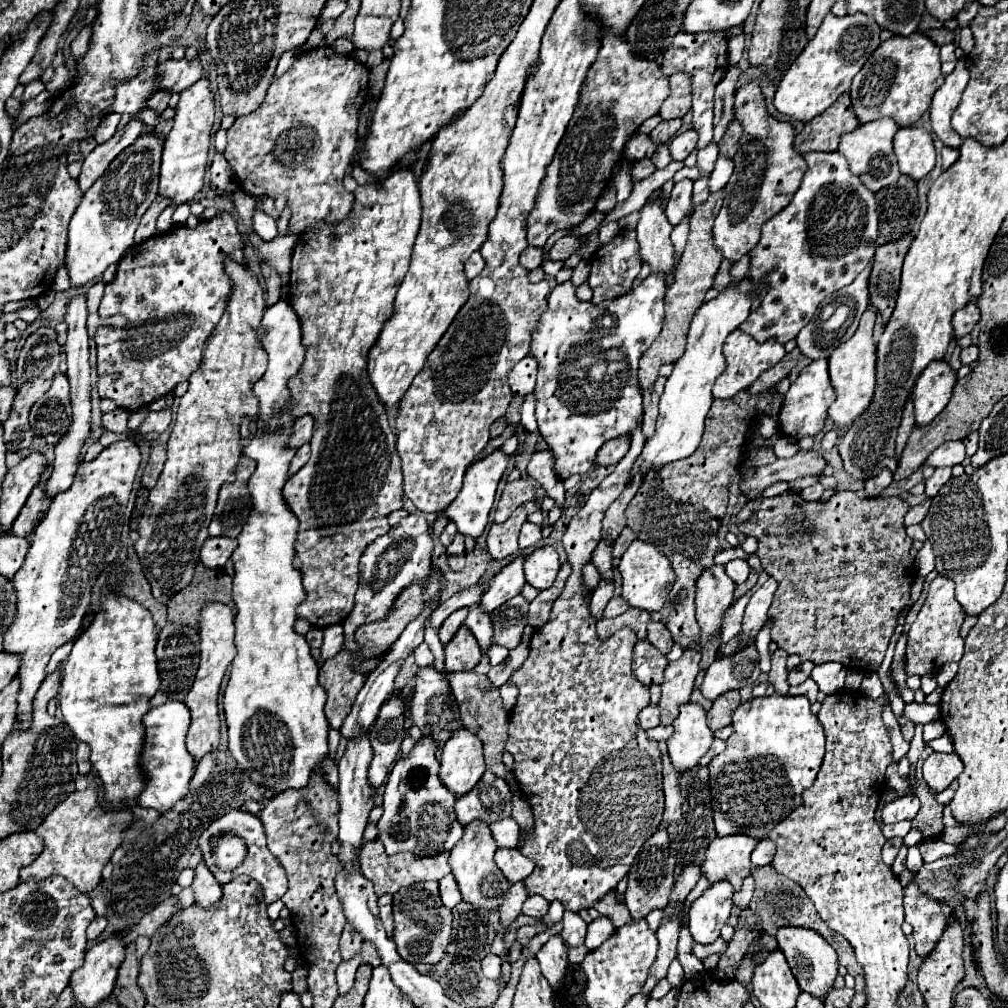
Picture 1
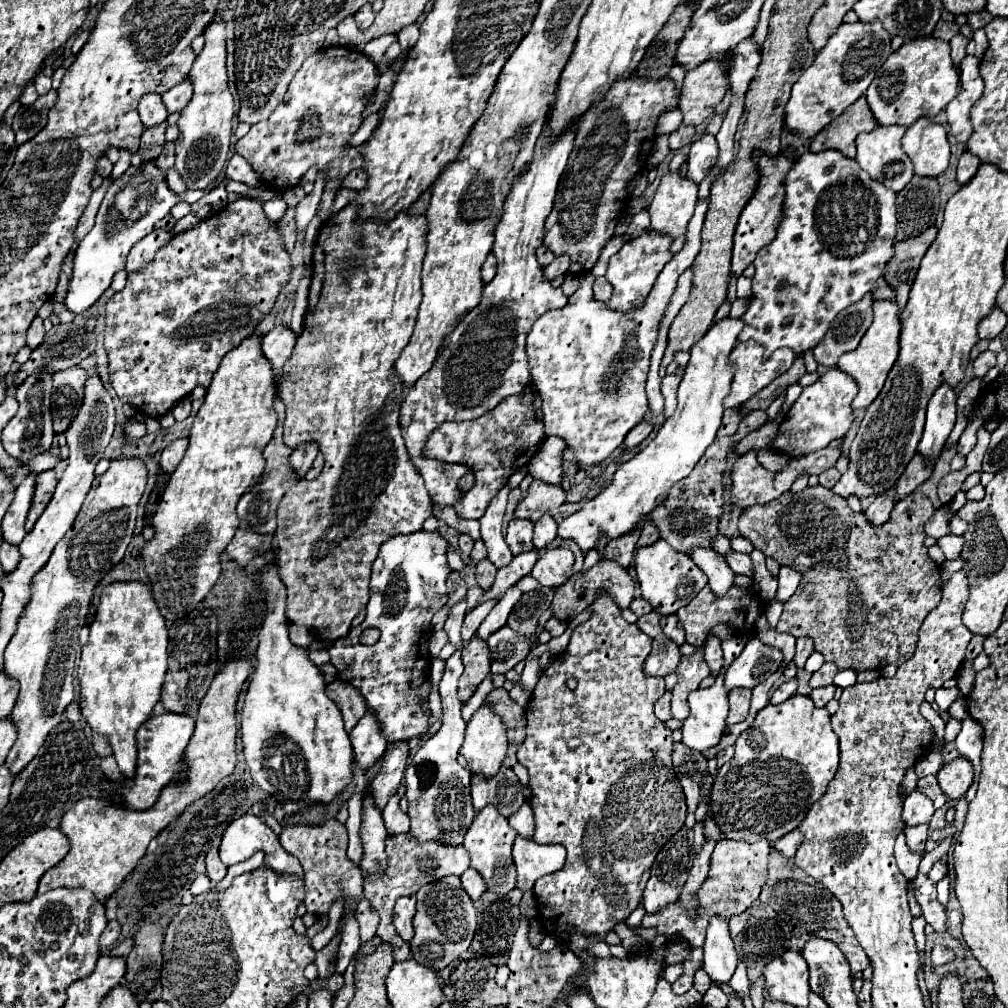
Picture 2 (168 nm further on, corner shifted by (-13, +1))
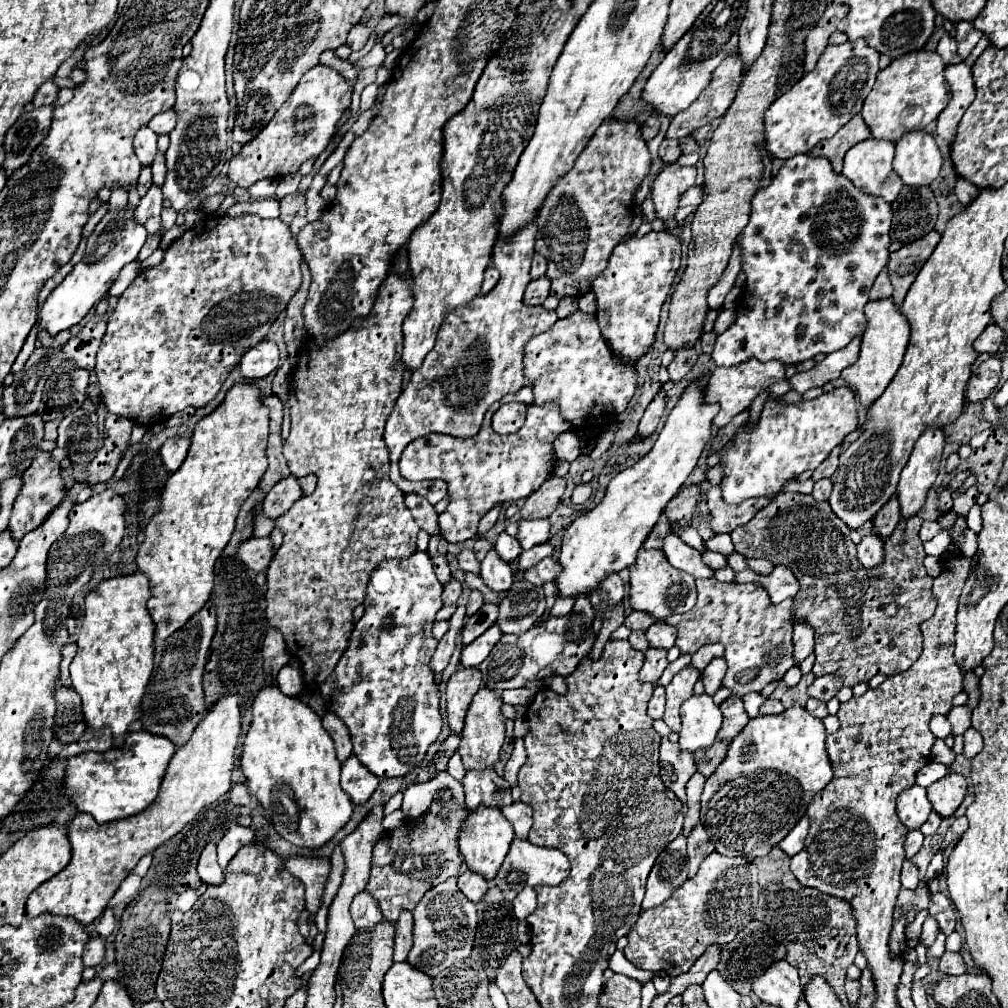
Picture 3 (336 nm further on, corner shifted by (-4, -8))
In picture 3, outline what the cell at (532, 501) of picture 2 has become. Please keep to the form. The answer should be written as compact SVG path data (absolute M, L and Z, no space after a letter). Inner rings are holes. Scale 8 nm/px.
M549 477L537 491L533 491L523 507L521 507L521 519L541 519L549 517L557 503L561 501L561 495L565 491L565 479L561 477Z

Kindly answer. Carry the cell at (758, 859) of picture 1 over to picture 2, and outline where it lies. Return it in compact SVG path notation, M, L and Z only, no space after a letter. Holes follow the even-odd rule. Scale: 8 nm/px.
M796 828L796 830L792 830L790 834L786 834L784 838L780 838L776 844L774 844L774 848L780 852L780 854L784 854L786 858L792 858L794 854L796 854L796 850L798 850L798 846L802 844L802 832Z

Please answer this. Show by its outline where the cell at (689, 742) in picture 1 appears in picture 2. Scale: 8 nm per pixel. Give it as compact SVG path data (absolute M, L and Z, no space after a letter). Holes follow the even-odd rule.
M722 674L706 690L696 690L688 696L690 716L682 724L682 742L698 752L716 746L726 728L728 716L728 690L724 688Z

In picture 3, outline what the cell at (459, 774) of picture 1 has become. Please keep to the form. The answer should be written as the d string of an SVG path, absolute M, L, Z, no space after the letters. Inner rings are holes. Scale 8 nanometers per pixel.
M481 687L471 705L469 705L469 713L465 717L465 727L461 733L461 745L459 745L459 755L463 759L463 767L465 771L475 771L475 769L493 769L499 761L499 751L501 745L505 741L505 717L501 715L501 695Z

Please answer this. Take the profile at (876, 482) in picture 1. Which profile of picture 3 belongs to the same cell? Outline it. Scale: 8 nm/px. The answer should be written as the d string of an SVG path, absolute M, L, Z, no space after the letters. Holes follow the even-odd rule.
M873 529L865 537L861 537L861 543L857 545L857 557L867 569L883 561L883 539L879 539Z

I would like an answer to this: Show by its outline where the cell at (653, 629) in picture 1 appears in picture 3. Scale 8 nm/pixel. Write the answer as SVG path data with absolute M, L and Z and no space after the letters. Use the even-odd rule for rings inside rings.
M657 621L653 623L649 629L647 629L647 639L651 643L651 647L661 647L661 649L671 649L675 645L675 637L677 637L677 631L675 627L663 623L663 621Z

